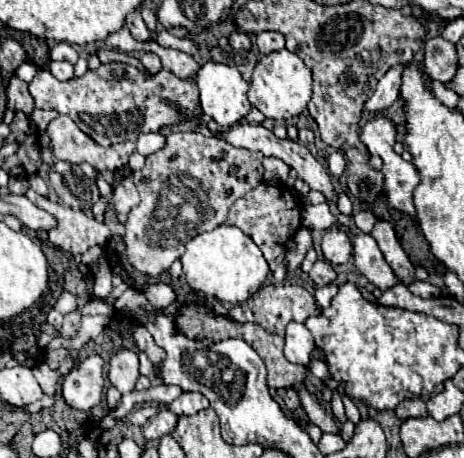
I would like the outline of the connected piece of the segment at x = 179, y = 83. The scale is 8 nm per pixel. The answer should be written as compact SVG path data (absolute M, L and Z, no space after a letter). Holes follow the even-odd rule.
M121 62L101 64L97 72L89 70L85 76L67 82L59 82L49 70L39 70L29 84L29 92L35 100L35 108L55 108L59 114L67 114L75 120L79 130L89 134L101 146L111 146L125 140L135 142L143 132L157 132L161 126L191 120L193 108L199 102L195 80L179 80L167 70L161 70L151 78L143 78L143 74L133 66ZM163 98L181 104L185 112L179 114L175 108L163 104Z

